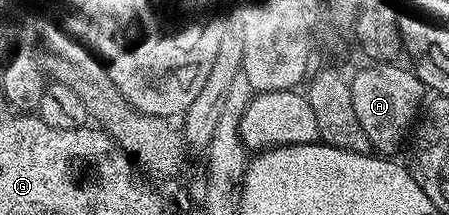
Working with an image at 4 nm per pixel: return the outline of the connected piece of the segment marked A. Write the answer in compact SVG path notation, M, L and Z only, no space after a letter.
M370 63L350 79L350 95L358 123L369 137L372 149L383 156L394 155L406 143L414 127L427 89L412 69L399 67L398 63Z

